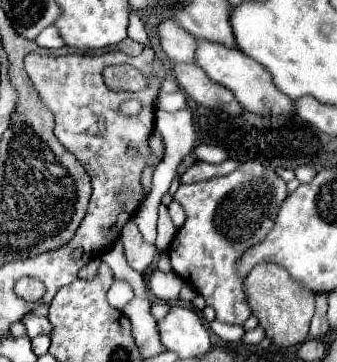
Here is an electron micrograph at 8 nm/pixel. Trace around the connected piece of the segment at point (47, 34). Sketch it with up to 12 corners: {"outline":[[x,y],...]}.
{"outline":[[48,26],[36,38],[40,48],[64,46],[56,26]]}

